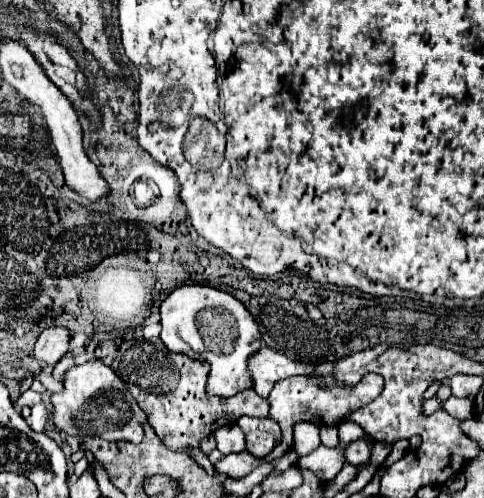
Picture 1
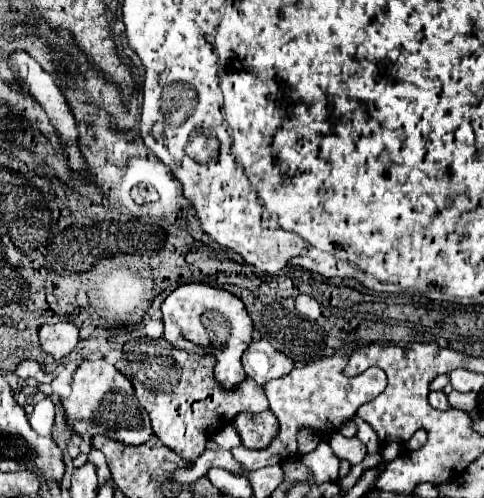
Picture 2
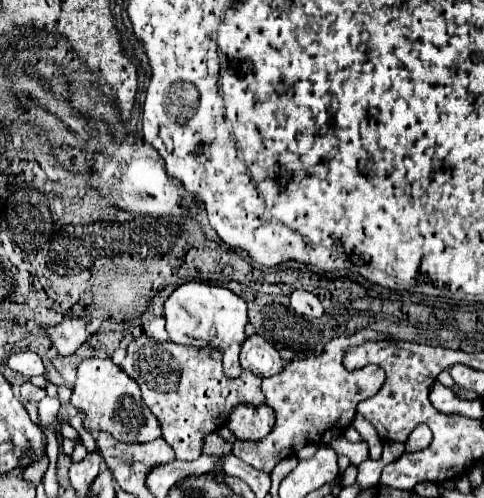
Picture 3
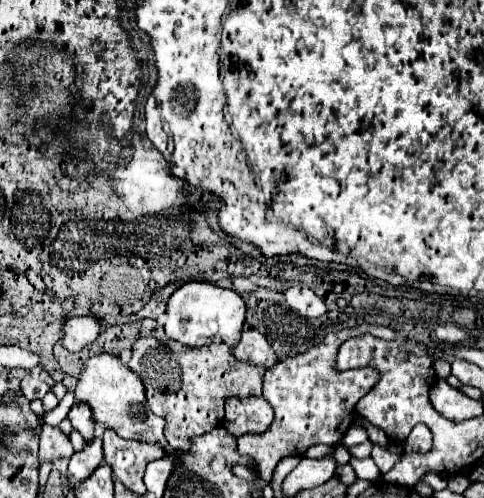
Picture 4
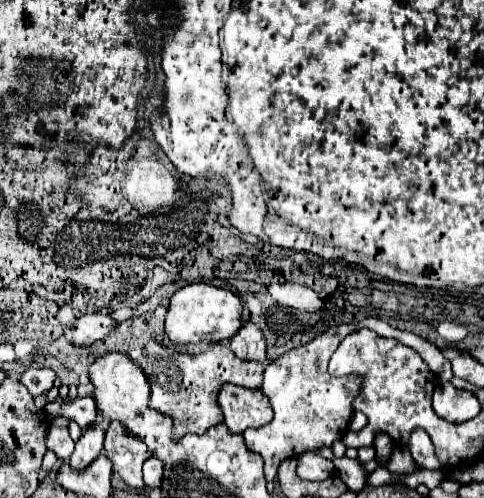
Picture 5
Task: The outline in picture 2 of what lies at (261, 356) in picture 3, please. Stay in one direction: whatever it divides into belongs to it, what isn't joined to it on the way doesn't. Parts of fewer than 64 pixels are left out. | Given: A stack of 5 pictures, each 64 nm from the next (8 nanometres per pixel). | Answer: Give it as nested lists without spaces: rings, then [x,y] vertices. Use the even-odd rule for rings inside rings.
[[[254,340],[248,350],[242,356],[242,364],[246,374],[258,384],[264,386],[272,378],[286,376],[292,372],[294,366],[300,366],[300,362],[284,356],[282,352],[274,350],[268,340]]]

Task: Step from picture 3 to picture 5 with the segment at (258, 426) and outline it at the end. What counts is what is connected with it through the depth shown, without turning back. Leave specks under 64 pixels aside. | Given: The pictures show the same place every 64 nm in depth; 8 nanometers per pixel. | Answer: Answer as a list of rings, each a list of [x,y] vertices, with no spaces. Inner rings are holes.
[[[224,384],[218,402],[224,412],[224,424],[234,434],[242,434],[246,428],[260,428],[272,420],[272,408],[260,390]]]

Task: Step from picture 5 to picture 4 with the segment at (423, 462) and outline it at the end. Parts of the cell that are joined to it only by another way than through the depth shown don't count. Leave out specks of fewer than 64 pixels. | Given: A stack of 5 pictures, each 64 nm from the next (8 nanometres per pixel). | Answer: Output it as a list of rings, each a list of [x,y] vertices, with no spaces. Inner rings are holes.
[[[418,424],[404,442],[404,452],[428,452],[432,448],[432,432],[428,426]]]

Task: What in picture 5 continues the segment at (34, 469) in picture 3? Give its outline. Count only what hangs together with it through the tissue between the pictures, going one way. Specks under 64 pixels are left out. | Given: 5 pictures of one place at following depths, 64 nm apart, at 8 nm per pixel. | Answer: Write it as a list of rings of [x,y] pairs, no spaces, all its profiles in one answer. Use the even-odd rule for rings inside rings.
[[[50,426],[48,436],[46,436],[46,448],[50,452],[54,452],[58,459],[69,460],[70,454],[74,452],[74,442],[72,442],[72,438],[68,434],[68,428]]]

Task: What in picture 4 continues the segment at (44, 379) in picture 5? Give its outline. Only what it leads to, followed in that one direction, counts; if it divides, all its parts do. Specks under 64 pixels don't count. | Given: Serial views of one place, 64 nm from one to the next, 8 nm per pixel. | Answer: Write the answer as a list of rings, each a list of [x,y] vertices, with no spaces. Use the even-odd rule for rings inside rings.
[[[28,372],[28,374],[24,376],[24,380],[21,381],[20,390],[28,400],[36,400],[36,398],[42,400],[42,398],[46,396],[46,392],[50,390],[50,386],[44,384],[44,382],[40,382],[34,374]]]

